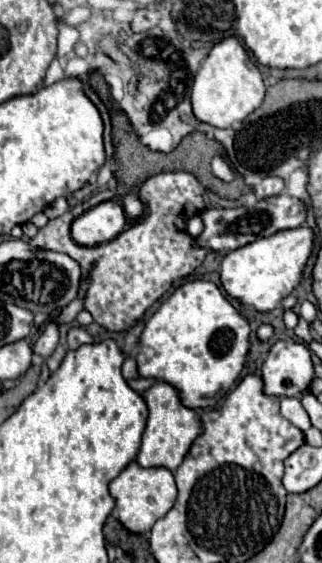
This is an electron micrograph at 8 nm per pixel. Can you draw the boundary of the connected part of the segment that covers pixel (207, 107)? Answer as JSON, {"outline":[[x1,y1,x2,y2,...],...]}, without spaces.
{"outline":[[228,37,216,43,204,59,200,71,196,73,190,101,198,121,218,129,226,129,232,123,242,123,254,109,258,109,264,101,264,93,266,85,262,81,260,69,248,55,248,51,242,47,242,43,236,37]]}

